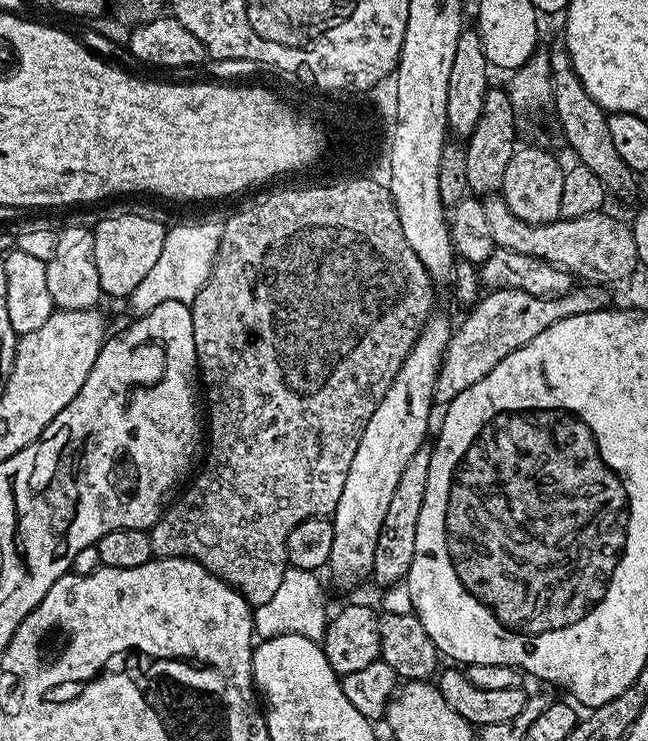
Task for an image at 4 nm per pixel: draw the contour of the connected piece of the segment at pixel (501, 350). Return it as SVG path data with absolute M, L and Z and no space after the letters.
M498 288L487 294L475 301L476 309L458 324L448 343L444 361L436 376L436 396L444 396L445 401L453 400L462 390L486 378L486 374L490 374L490 370L494 370L502 358L509 356L515 348L529 344L554 322L567 316L597 312L603 307L602 292L598 288L576 288L555 298L525 292L522 288Z

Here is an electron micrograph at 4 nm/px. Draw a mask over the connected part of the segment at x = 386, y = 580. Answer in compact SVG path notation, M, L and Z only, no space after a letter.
M427 447L418 449L414 458L406 462L406 470L402 470L398 486L394 486L394 495L390 497L390 506L386 510L386 518L382 518L382 530L374 546L374 562L370 573L371 579L376 579L380 586L401 583L407 577L410 562L414 560L414 534L418 534L418 514L422 514L431 457L432 453Z

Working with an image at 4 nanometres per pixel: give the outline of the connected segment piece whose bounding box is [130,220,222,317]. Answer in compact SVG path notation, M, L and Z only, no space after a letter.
M212 220L169 227L164 233L162 254L158 254L158 262L154 262L150 274L146 274L146 278L142 278L142 282L138 282L138 286L130 293L135 315L145 316L162 302L171 300L191 305L193 298L204 289L206 276L211 275L212 265L216 262L216 251L220 248L221 233L221 225Z

